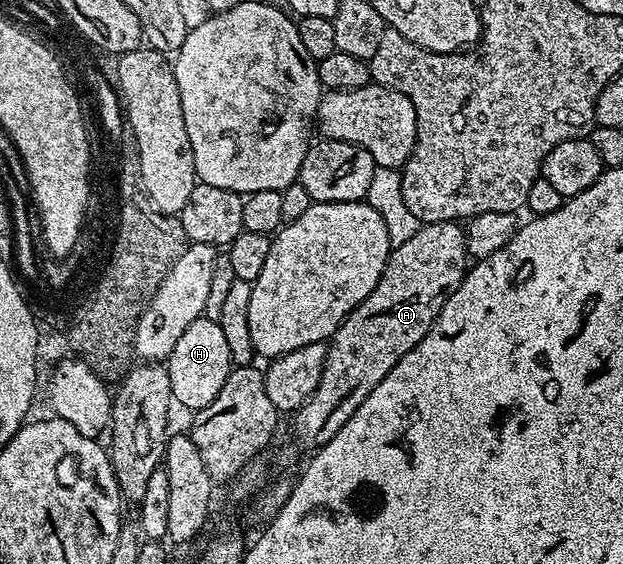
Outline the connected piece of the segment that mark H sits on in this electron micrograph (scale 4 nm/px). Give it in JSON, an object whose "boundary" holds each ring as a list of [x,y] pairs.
{"boundary":[[[205,316],[192,320],[192,324],[184,328],[184,336],[176,340],[176,348],[172,348],[164,365],[170,381],[170,396],[177,405],[179,402],[191,412],[197,412],[212,404],[212,400],[220,396],[220,388],[224,388],[224,380],[228,380],[232,369],[228,344],[224,341],[220,324]]]}

